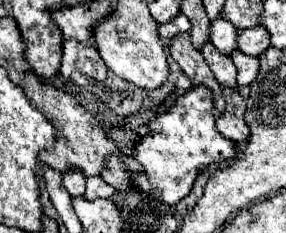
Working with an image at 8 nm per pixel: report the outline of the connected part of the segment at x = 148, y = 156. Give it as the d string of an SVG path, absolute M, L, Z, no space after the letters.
M194 86L162 116L148 124L150 132L134 148L134 158L142 164L142 184L138 190L152 194L158 202L178 204L186 198L202 170L208 164L232 162L236 144L216 130L216 108L212 92L206 86Z

